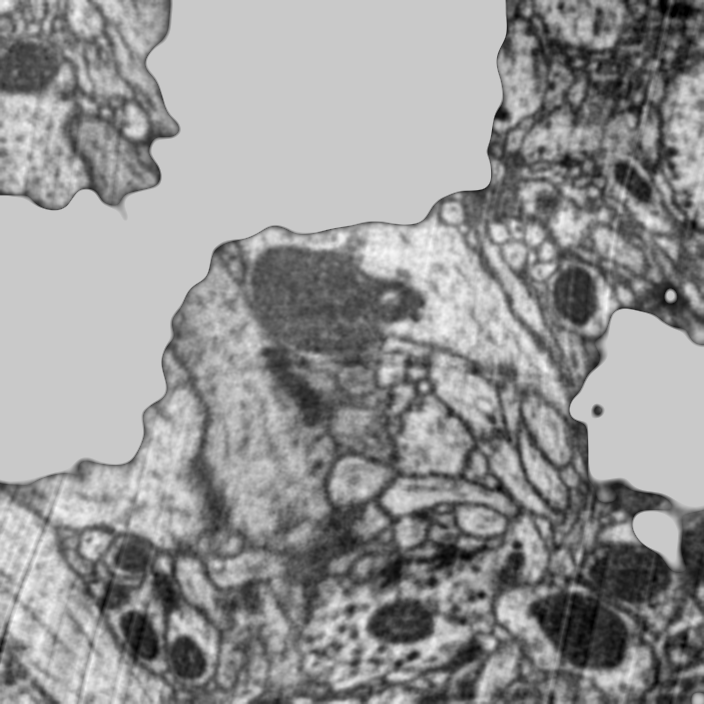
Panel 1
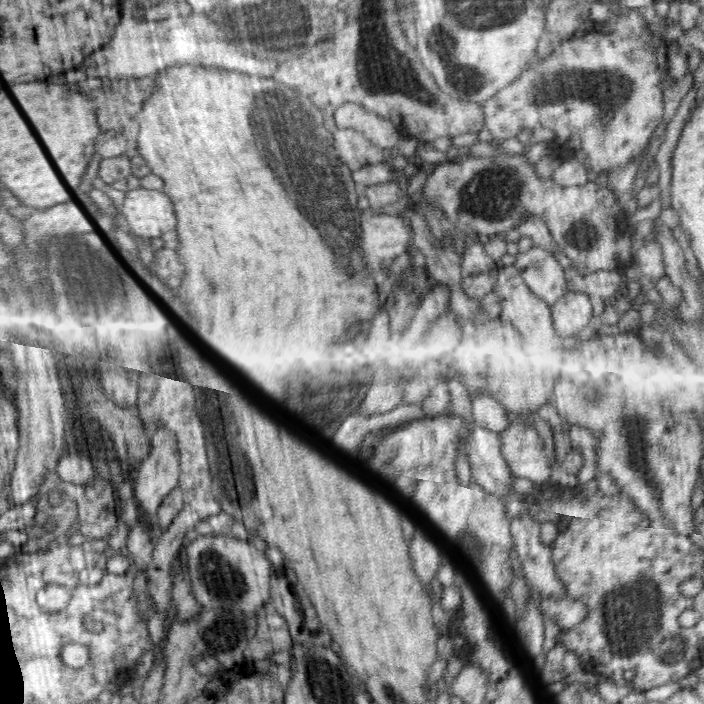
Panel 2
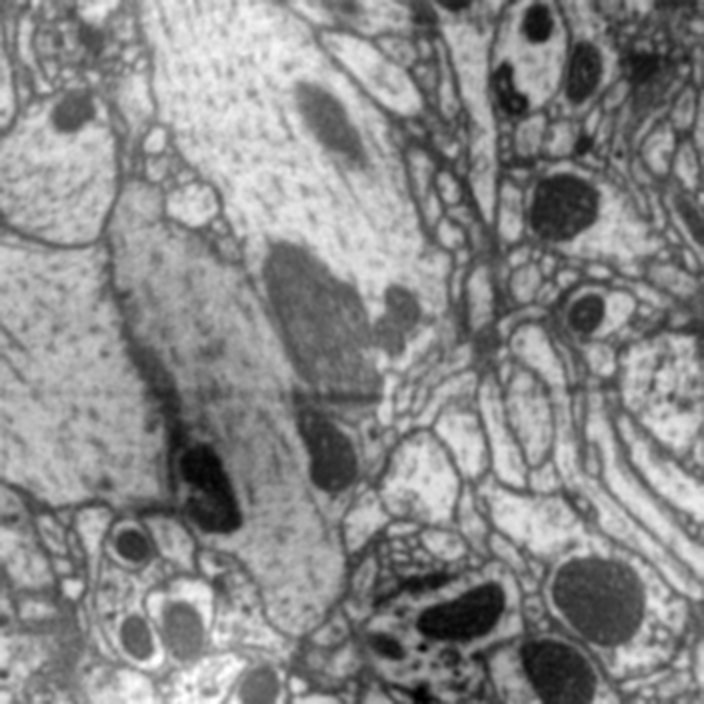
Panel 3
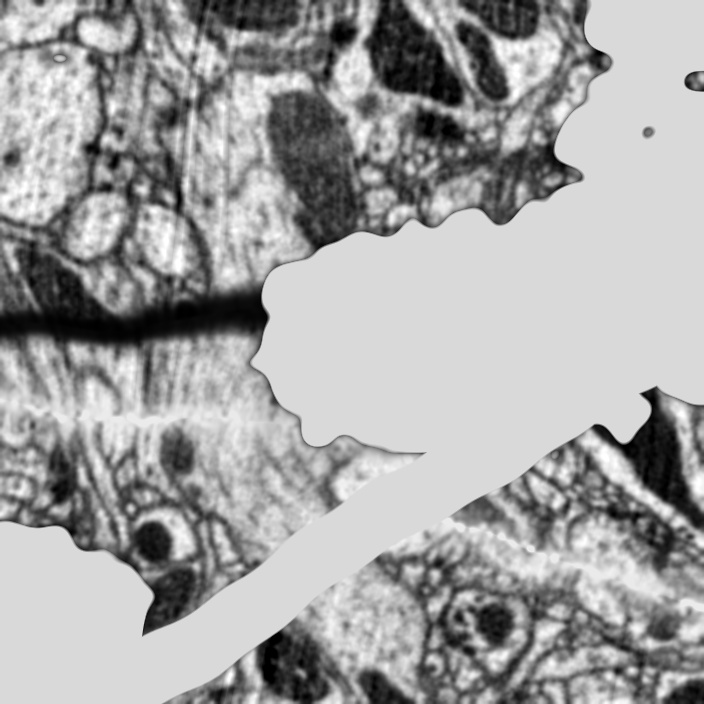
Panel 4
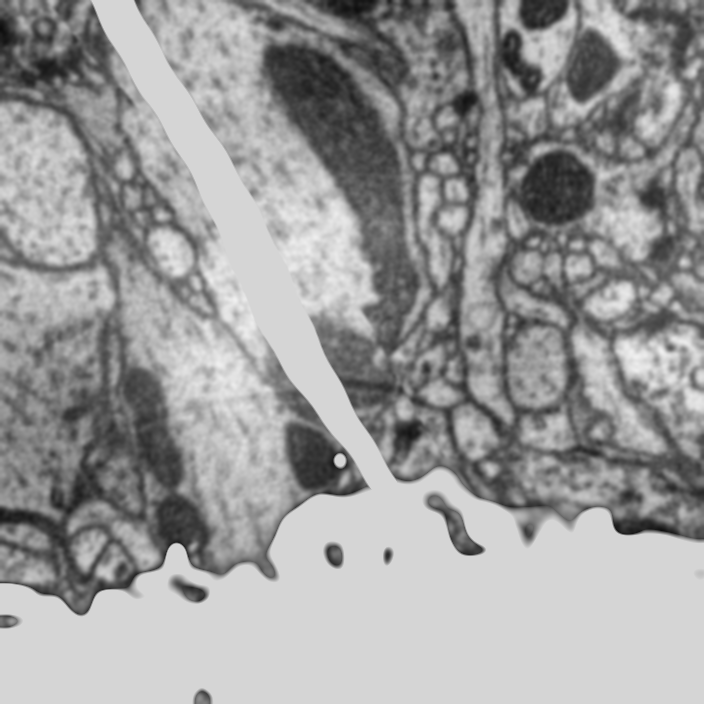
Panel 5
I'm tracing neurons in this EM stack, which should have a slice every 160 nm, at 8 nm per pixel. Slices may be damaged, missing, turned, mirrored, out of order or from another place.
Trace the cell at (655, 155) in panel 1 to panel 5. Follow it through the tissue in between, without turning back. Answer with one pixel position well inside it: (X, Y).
(688, 167)

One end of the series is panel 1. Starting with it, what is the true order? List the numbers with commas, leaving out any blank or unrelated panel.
1, 3, 5, 2, 4

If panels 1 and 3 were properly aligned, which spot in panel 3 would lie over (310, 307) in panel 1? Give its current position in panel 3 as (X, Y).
(313, 304)

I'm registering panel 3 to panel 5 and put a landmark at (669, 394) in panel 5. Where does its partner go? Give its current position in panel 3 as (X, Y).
(648, 428)

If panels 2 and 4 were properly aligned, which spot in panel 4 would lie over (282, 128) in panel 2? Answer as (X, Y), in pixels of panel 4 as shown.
(296, 126)

